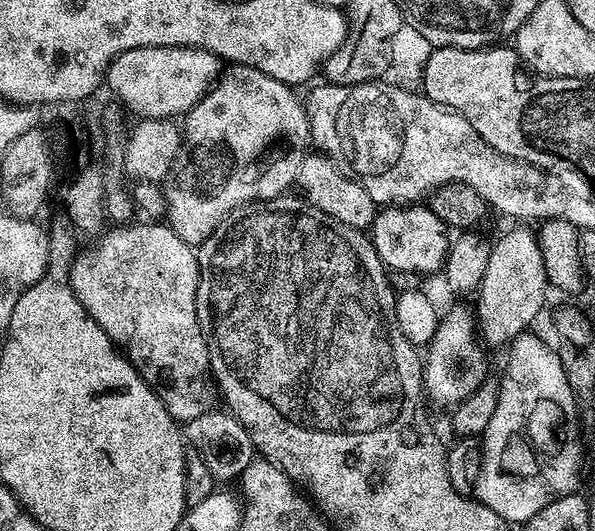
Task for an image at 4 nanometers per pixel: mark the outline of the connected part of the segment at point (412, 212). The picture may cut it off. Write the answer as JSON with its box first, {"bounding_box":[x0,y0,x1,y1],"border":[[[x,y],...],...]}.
{"bounding_box":[370,203,449,275],"border":[[[417,203],[407,207],[384,207],[377,212],[370,230],[372,246],[389,270],[397,269],[400,275],[432,273],[441,268],[448,256],[449,230],[434,215],[430,207]]]}

